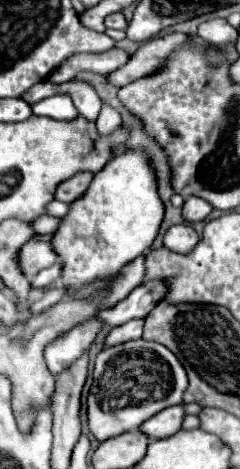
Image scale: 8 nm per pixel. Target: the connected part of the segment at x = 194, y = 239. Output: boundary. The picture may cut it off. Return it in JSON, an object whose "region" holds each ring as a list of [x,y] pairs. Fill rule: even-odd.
{"region":[[[183,222],[183,224],[171,226],[167,230],[163,242],[165,242],[165,248],[169,248],[173,252],[189,252],[199,242],[199,234],[193,230],[191,224]]]}

